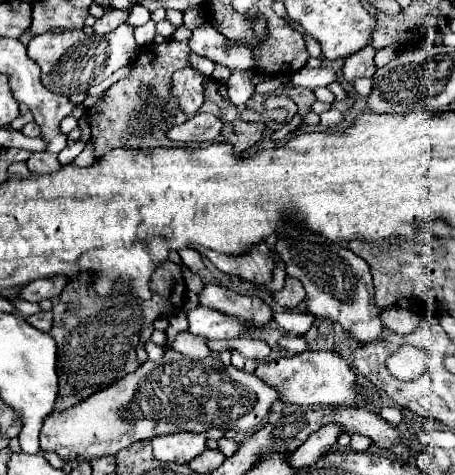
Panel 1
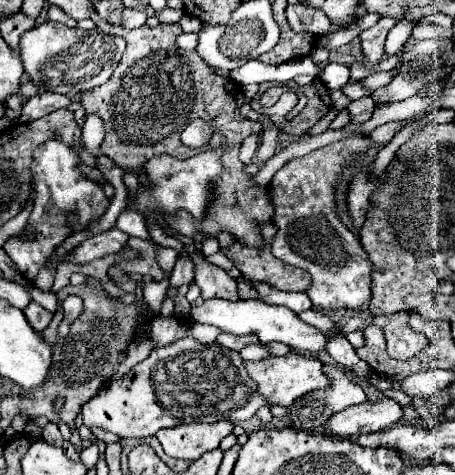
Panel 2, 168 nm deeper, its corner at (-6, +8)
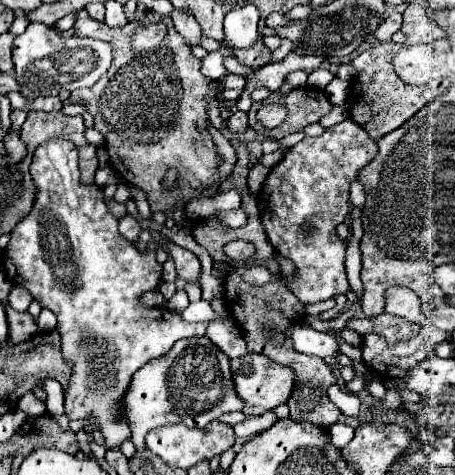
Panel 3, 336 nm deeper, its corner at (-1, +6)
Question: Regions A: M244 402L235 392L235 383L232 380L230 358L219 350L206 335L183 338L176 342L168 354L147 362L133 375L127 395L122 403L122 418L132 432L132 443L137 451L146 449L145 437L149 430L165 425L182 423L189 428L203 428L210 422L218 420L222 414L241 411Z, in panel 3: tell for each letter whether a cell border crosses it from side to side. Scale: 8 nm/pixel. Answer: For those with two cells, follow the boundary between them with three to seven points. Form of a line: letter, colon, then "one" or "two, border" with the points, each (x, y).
A: one

